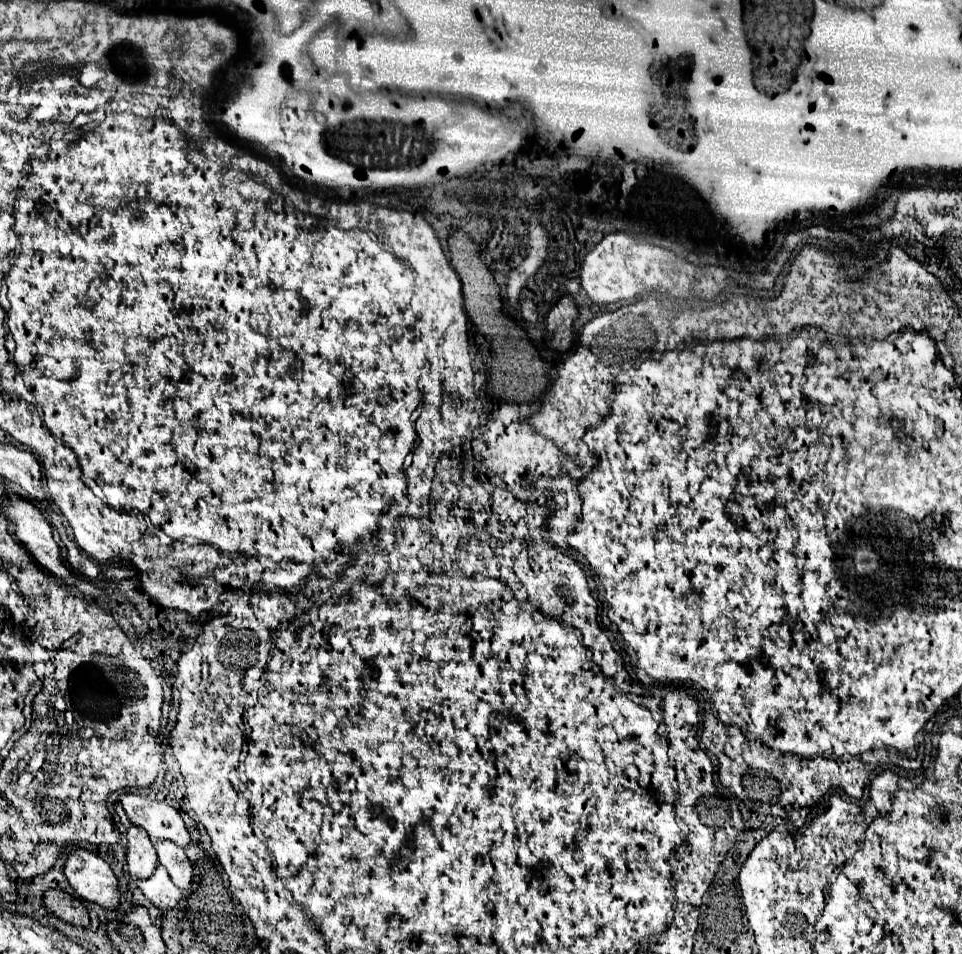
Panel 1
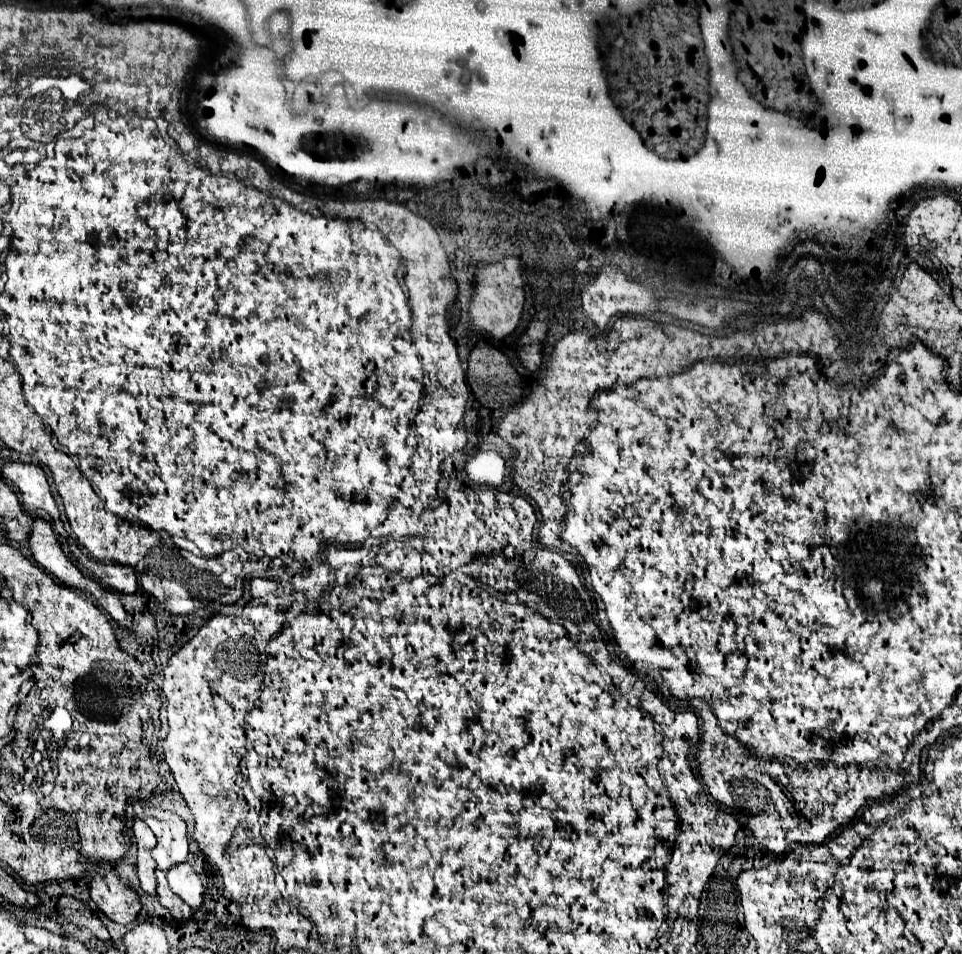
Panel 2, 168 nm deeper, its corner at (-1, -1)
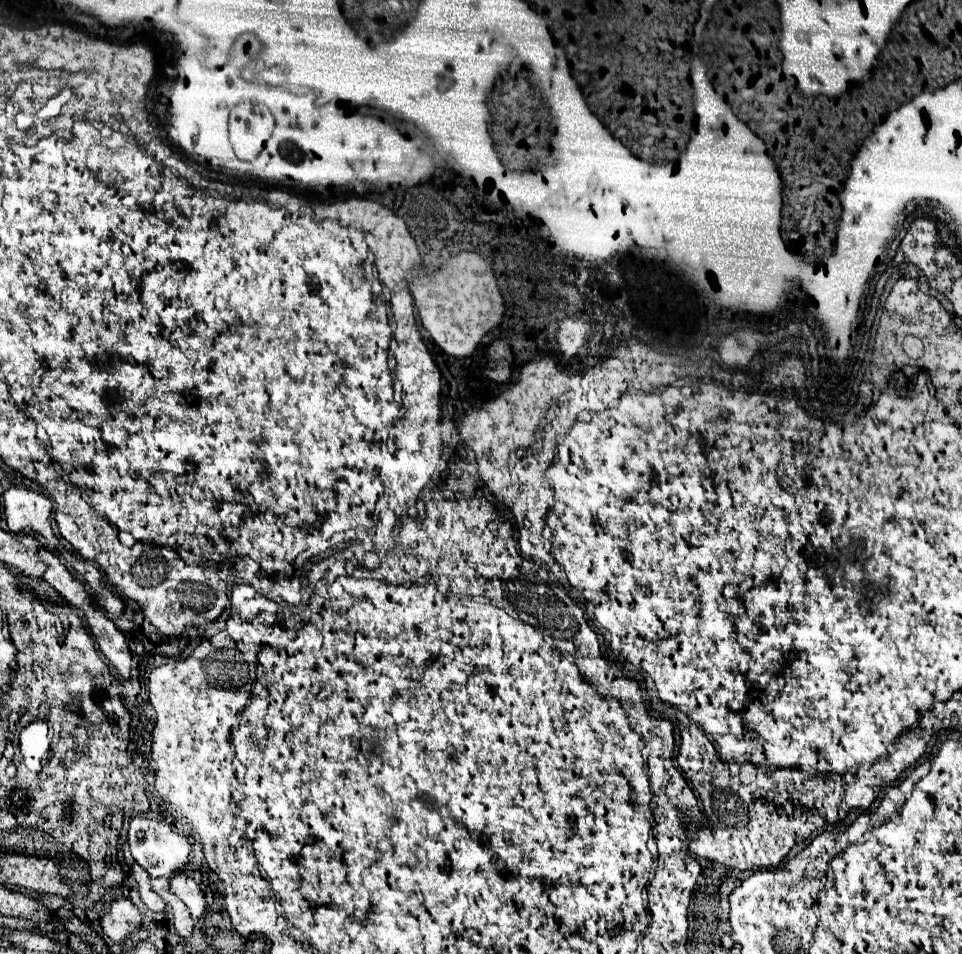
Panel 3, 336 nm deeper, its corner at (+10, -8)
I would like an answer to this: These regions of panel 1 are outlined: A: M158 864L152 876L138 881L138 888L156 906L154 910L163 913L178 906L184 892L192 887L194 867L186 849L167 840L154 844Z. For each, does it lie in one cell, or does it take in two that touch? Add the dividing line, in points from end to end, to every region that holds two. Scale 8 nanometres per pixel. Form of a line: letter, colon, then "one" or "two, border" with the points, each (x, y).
A: two, border (158, 863), (164, 868), (169, 879), (183, 892)

